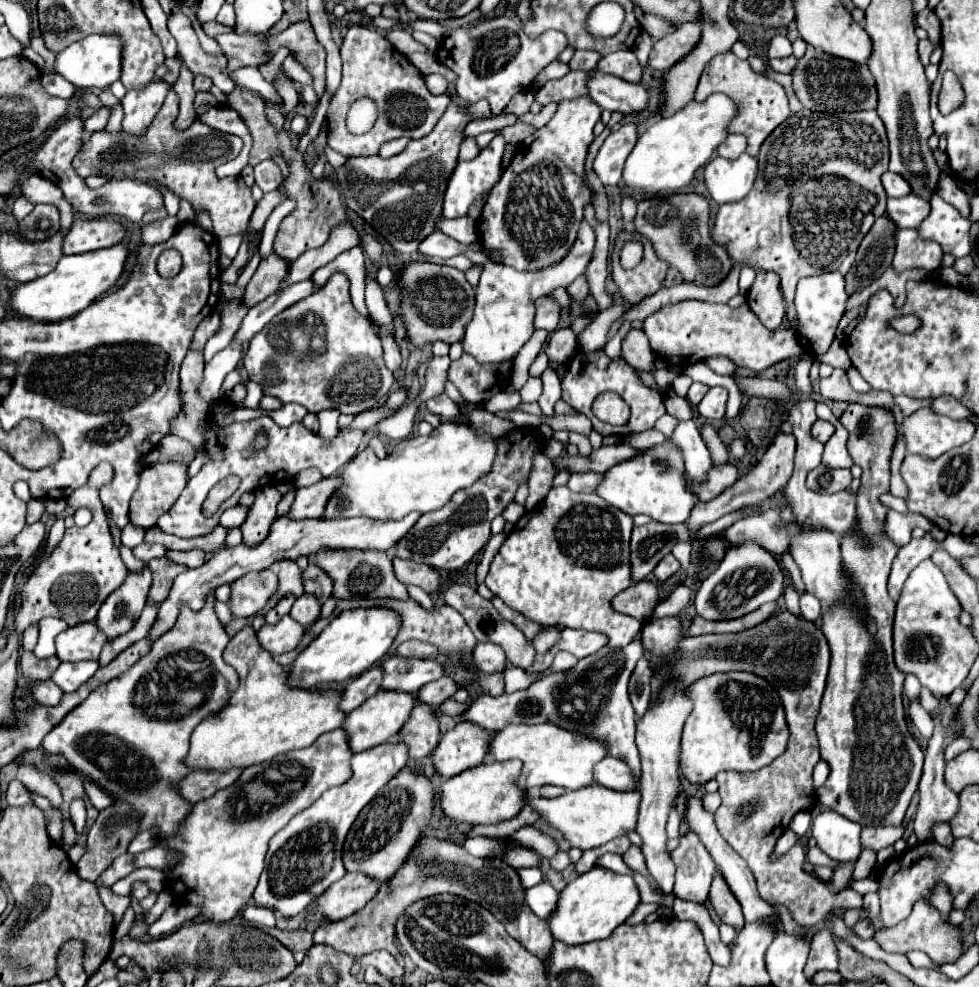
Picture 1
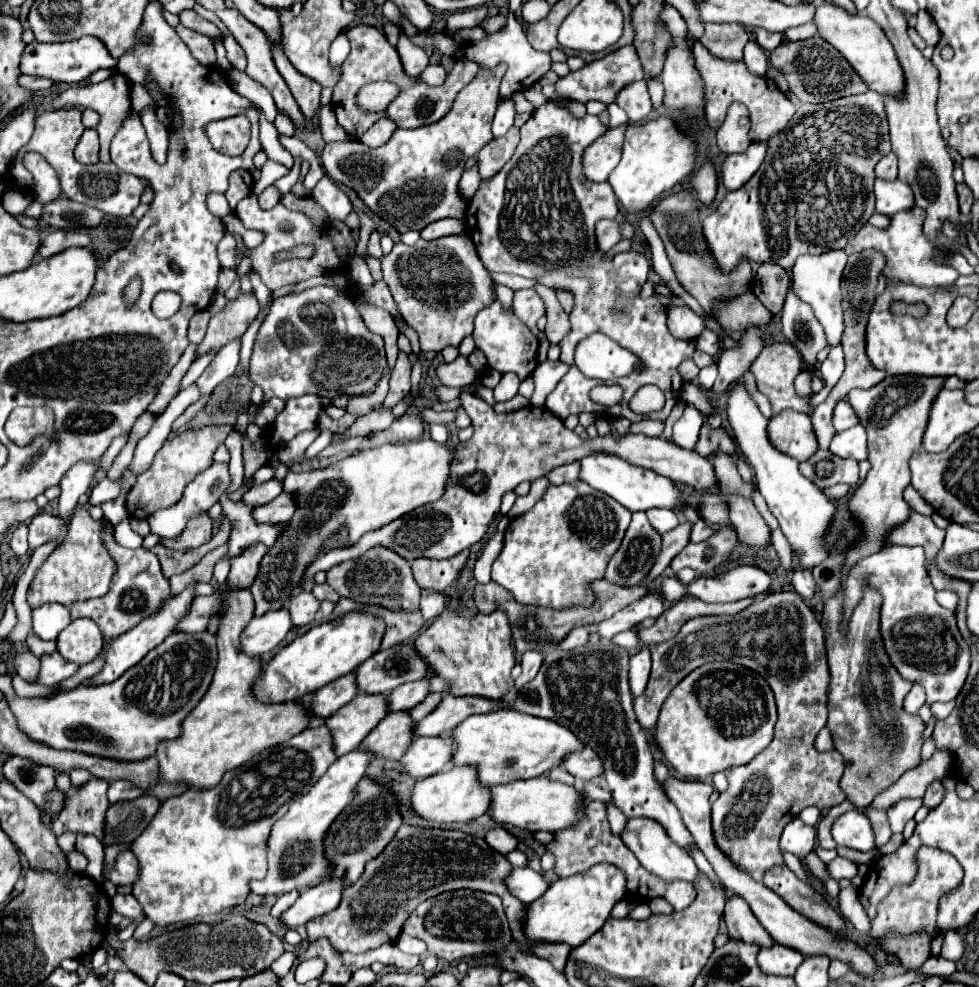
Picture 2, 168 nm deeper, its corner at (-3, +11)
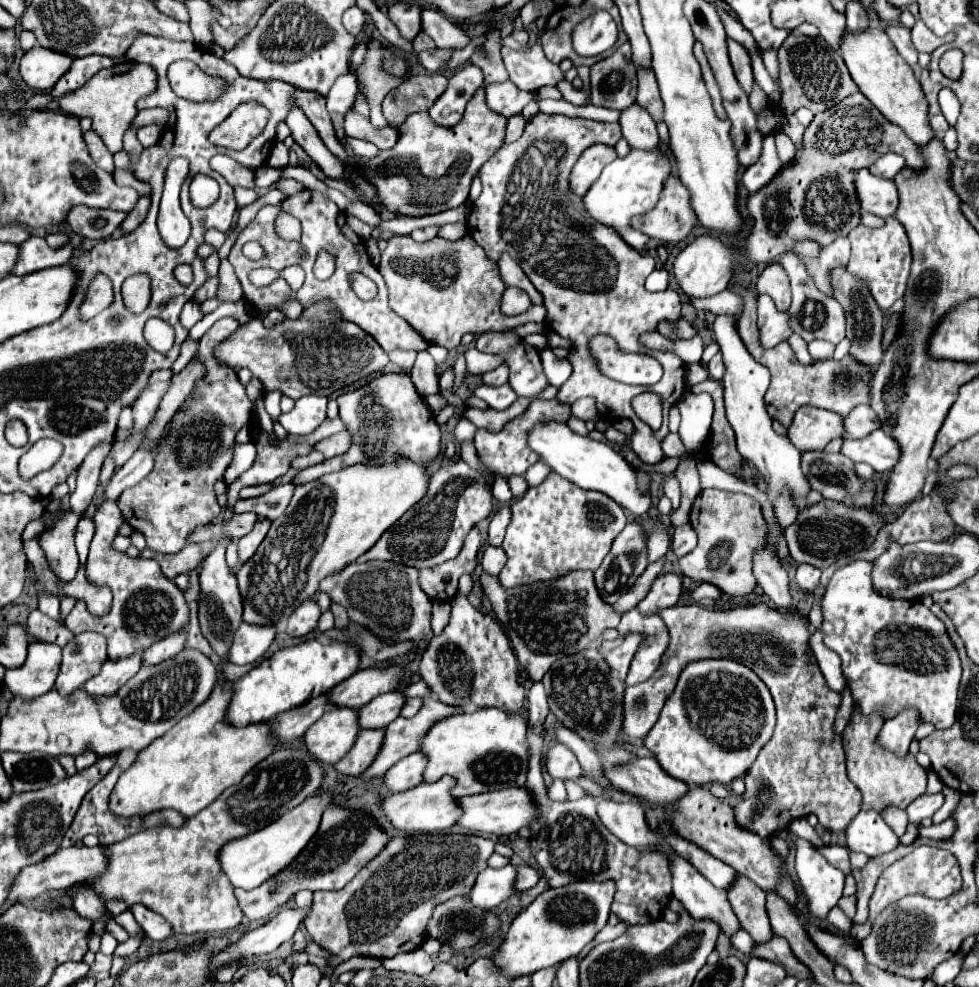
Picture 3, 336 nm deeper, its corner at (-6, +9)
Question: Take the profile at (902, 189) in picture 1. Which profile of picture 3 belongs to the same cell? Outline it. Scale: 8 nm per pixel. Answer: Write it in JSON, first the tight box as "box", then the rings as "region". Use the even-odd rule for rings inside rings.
{"box":[869,153,905,179],"region":[[[885,153],[881,155],[871,167],[869,171],[873,175],[879,175],[879,177],[885,177],[885,179],[893,179],[901,169],[905,167],[905,159],[897,153]]]}

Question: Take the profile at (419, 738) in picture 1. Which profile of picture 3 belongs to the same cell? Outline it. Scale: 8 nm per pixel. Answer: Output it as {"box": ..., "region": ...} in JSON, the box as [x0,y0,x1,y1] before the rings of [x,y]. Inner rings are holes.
{"box":[335,729,383,775],"region":[[[365,729],[357,735],[349,753],[335,763],[335,771],[341,775],[361,775],[375,759],[375,753],[383,743],[383,729]]]}

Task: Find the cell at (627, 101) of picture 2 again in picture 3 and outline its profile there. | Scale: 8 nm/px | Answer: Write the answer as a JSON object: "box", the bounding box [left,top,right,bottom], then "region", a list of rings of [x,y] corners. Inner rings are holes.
{"box":[619,103,661,151],"region":[[[637,103],[621,113],[619,125],[621,125],[623,137],[631,149],[643,149],[643,151],[661,149],[655,121]]]}

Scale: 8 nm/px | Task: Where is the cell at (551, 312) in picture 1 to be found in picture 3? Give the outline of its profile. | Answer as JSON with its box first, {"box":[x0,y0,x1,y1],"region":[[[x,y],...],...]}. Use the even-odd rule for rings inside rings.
{"box":[501,287,531,317],"region":[[[505,287],[503,299],[501,299],[501,311],[503,311],[503,315],[507,315],[507,317],[519,315],[529,305],[531,305],[531,301],[529,301],[529,297],[527,297],[525,291],[515,289],[515,287]]]}

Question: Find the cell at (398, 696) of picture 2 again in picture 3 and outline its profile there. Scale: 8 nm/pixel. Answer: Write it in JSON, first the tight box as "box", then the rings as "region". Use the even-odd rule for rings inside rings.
{"box":[359,691,405,729],"region":[[[399,691],[377,695],[371,703],[359,709],[359,729],[383,729],[387,723],[397,719],[405,697]]]}

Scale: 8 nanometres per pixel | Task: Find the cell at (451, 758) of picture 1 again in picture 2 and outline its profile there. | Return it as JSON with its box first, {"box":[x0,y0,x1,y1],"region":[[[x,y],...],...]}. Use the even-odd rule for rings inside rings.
{"box":[400,735,452,779],"region":[[[448,735],[418,737],[400,761],[414,779],[436,775],[452,765],[452,741],[448,741]]]}

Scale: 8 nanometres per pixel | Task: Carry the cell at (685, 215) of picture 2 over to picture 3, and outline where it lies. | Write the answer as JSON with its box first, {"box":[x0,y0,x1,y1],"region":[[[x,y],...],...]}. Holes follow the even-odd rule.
{"box":[729,285,873,427],"region":[[[733,285],[729,289],[745,299],[745,309],[743,309],[743,315],[737,317],[737,325],[739,325],[739,335],[743,337],[747,351],[771,371],[771,385],[765,393],[765,403],[767,403],[767,411],[773,419],[777,419],[783,427],[789,427],[795,411],[803,405],[829,409],[829,411],[835,411],[845,417],[851,413],[853,407],[857,407],[861,403],[871,403],[869,389],[871,389],[873,371],[867,371],[867,367],[859,367],[859,363],[855,363],[855,359],[851,359],[851,355],[843,357],[841,361],[825,359],[825,361],[813,361],[811,365],[801,365],[787,341],[779,343],[773,349],[761,347],[759,327],[757,327],[757,293],[751,293],[751,291],[743,289],[741,285]]]}

